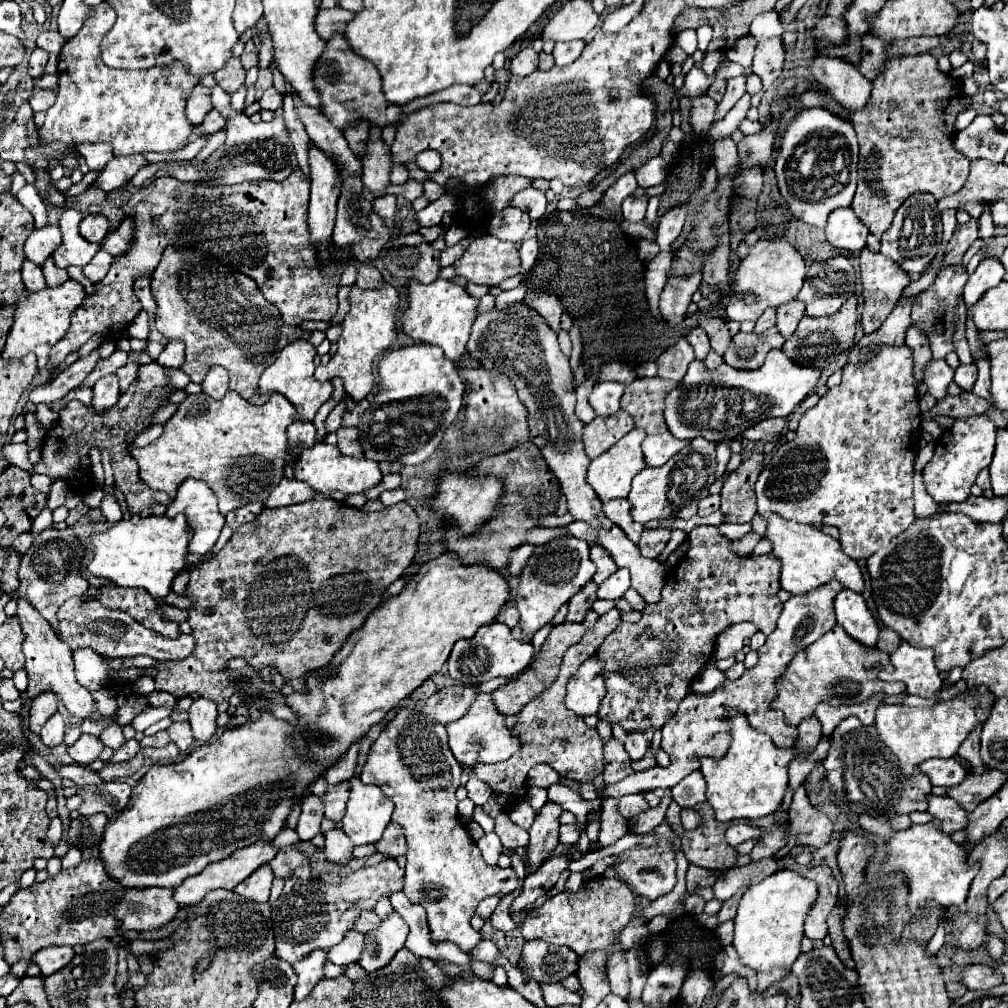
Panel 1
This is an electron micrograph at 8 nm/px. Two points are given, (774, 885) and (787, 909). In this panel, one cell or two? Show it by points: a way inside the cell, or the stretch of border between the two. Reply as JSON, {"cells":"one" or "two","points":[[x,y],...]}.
{"cells":"one","points":[[782,895]]}

